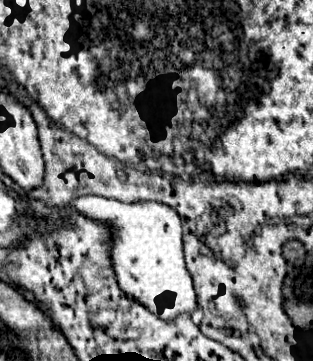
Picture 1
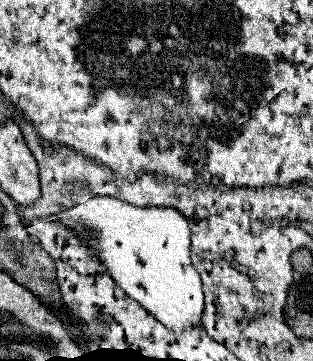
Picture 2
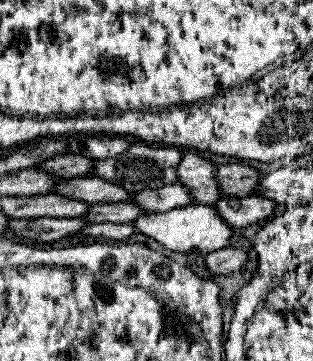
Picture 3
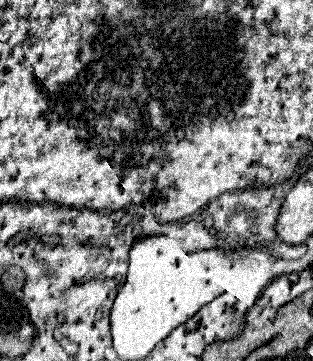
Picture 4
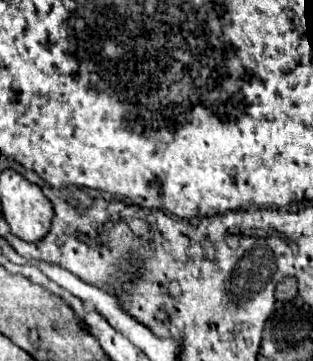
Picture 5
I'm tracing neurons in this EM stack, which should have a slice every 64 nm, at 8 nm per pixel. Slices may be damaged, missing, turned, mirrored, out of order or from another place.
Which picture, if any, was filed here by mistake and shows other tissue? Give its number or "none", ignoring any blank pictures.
3

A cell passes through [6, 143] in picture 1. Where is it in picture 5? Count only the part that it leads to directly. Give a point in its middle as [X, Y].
[30, 215]

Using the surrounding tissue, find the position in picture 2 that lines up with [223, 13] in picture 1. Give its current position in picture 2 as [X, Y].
[219, 26]

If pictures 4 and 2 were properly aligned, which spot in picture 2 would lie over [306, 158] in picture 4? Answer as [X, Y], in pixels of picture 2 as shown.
[17, 124]

